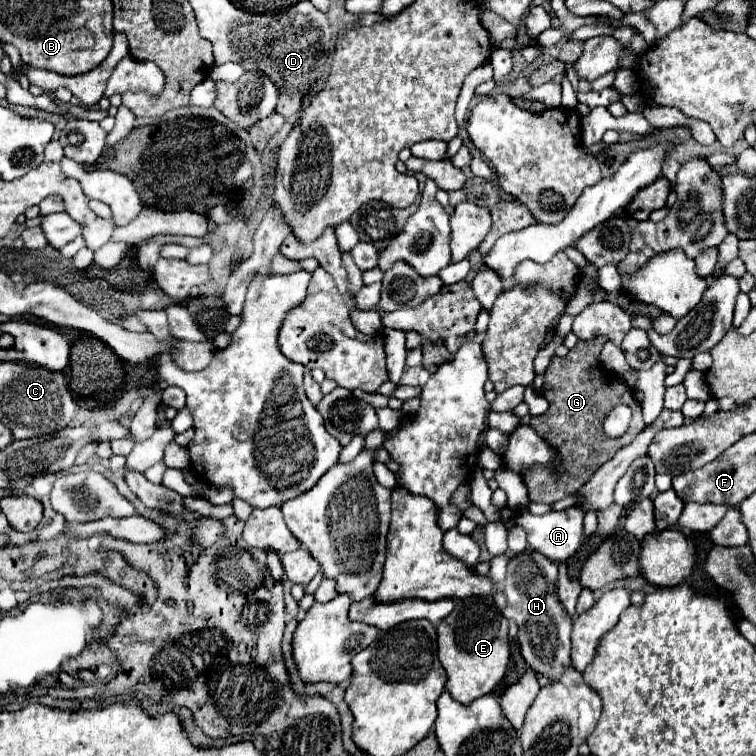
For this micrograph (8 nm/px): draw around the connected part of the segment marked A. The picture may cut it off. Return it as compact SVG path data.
M578 507L550 511L546 515L524 511L518 515L518 525L526 529L528 543L534 551L552 563L564 563L574 557L582 545L582 519L584 511Z

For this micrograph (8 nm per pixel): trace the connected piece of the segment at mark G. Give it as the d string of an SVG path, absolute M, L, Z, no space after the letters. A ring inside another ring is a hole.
M594 337L590 341L578 341L576 347L570 349L564 359L554 357L544 375L546 377L544 397L548 399L550 407L544 415L532 417L530 427L548 445L552 445L556 449L558 459L554 461L554 465L532 465L530 469L524 469L522 479L528 487L530 501L534 501L534 503L552 505L554 501L576 493L594 475L594 471L600 465L610 461L618 449L630 445L632 439L644 429L642 411L634 399L632 389L628 385L622 385L622 379L616 373L600 369L600 351L606 341L608 341L608 337ZM624 401L630 401L630 407L634 409L632 425L626 435L622 435L618 439L610 439L602 431L602 421L614 405L624 403Z

